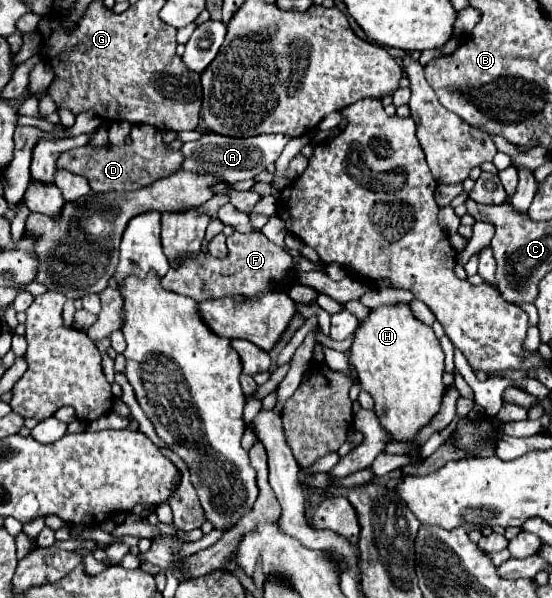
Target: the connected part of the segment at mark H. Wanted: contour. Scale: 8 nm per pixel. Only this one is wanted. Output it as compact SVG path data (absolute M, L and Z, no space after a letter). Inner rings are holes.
M408 303L382 305L368 313L354 333L350 363L356 369L360 387L374 397L374 411L394 441L414 439L418 429L440 411L444 353L432 327L418 321Z

